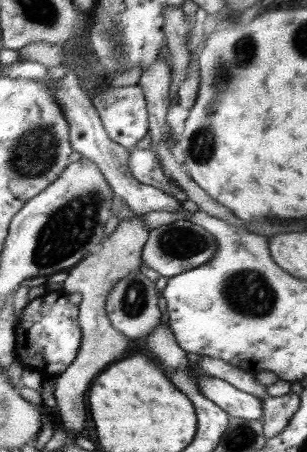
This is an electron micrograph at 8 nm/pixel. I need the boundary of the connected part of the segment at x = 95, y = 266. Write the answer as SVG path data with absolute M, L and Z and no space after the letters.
M135 214L132 218L121 220L115 231L104 238L101 251L86 256L68 271L69 277L64 282L62 292L66 294L81 293L82 301L78 306L78 325L82 331L82 342L73 363L57 376L55 383L55 399L58 416L66 433L70 436L79 435L85 429L85 393L93 377L99 375L99 369L105 369L109 363L117 361L127 347L129 338L114 329L107 318L105 304L111 288L123 277L140 272L142 251L148 240L148 227L144 216Z

